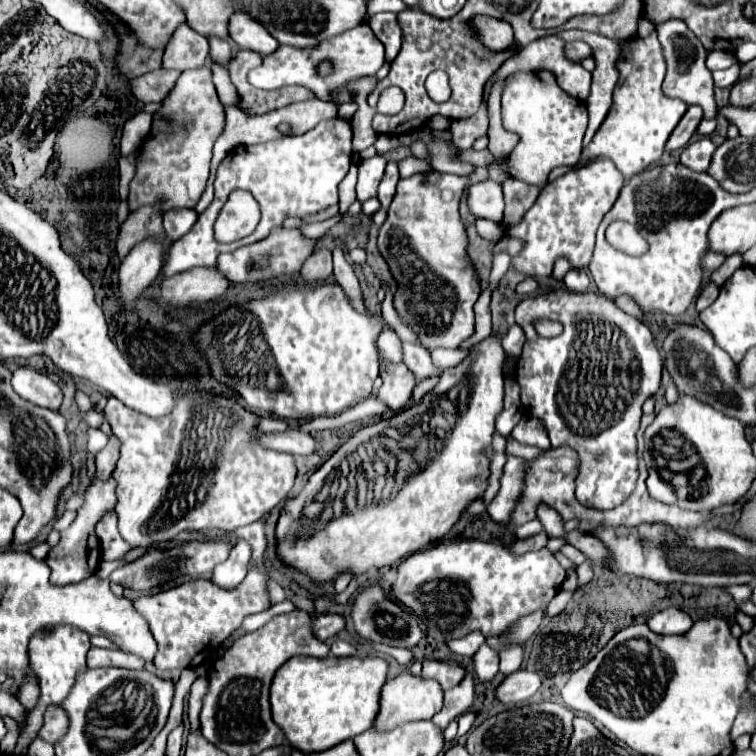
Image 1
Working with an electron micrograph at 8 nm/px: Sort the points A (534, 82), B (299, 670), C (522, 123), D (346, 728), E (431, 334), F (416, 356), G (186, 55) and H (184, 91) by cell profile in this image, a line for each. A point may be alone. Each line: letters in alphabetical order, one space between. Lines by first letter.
A C
B D
E
F
G
H

